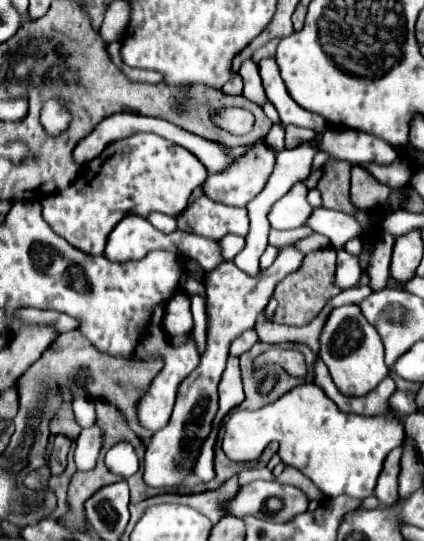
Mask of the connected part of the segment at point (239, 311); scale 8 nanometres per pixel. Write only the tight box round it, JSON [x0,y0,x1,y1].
[143,245,305,487]

